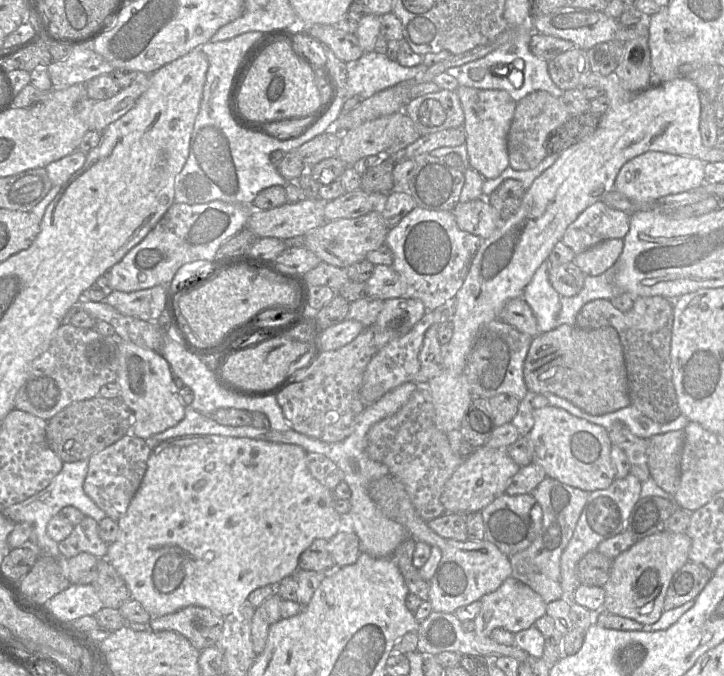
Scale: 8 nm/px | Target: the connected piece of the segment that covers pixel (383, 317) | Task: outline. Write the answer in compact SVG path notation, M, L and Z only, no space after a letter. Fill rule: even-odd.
M399 297L385 300L373 325L377 350L408 333L425 313L426 308L419 299Z

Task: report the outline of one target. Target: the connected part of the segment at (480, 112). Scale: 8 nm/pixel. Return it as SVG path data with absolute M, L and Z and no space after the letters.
M459 86L456 90L464 111L464 130L470 167L485 180L497 178L508 167L508 132L517 103L505 90Z

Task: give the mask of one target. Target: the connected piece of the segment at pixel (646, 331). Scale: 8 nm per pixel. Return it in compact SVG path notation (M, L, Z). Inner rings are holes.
M663 296L637 297L627 312L616 309L609 300L596 299L586 303L576 317L575 325L582 329L612 327L618 333L623 349L630 404L642 414L655 422L666 423L676 419L680 414L671 370L671 336L673 325L673 301Z

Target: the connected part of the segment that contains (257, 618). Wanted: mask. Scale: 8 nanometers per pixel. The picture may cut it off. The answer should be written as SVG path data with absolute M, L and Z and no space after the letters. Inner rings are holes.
M274 592L260 606L255 608L251 623L251 640L256 655L264 650L271 625L281 619L281 600L282 598Z

